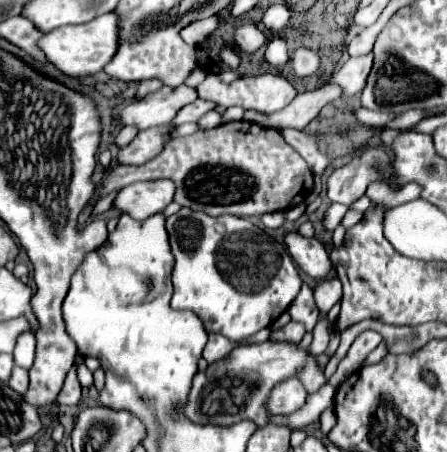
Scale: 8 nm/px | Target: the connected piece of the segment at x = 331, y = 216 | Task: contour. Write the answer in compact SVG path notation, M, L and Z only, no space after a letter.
M333 203L333 205L325 211L325 215L323 215L323 227L325 227L325 231L333 233L335 227L341 223L341 219L343 219L345 213L347 213L347 207Z

